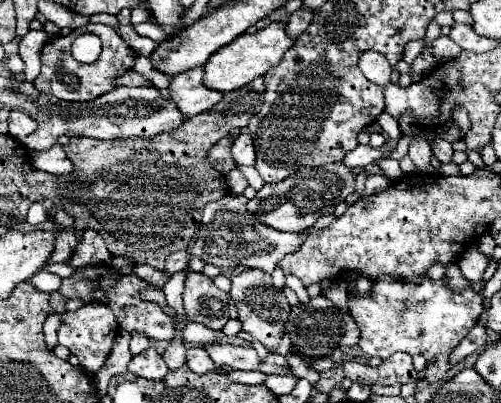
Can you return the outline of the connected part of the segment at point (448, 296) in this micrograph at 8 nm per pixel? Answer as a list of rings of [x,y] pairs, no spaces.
[[[375,279],[369,297],[349,295],[351,315],[361,329],[359,347],[369,357],[387,359],[389,355],[403,351],[409,355],[425,355],[427,361],[435,359],[433,365],[425,369],[425,379],[435,383],[449,371],[447,357],[451,349],[471,331],[477,323],[483,305],[481,295],[473,289],[463,293],[453,293],[445,281],[395,281],[395,279]]]

